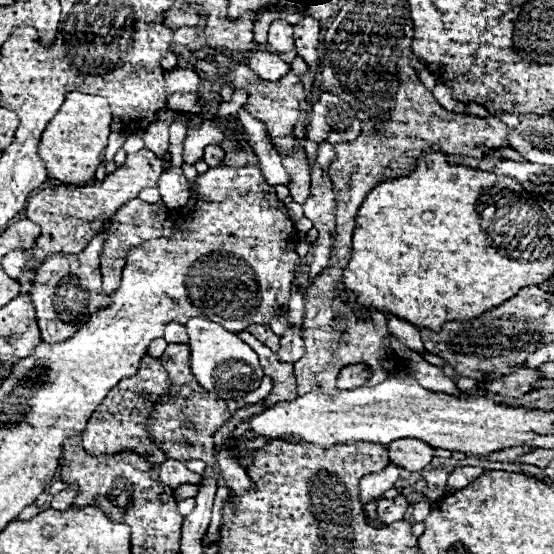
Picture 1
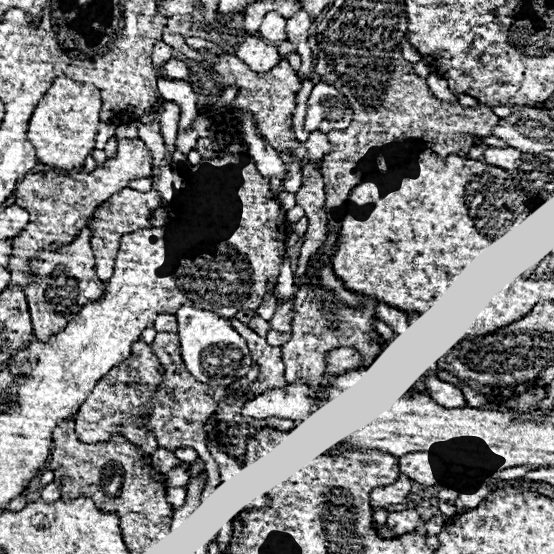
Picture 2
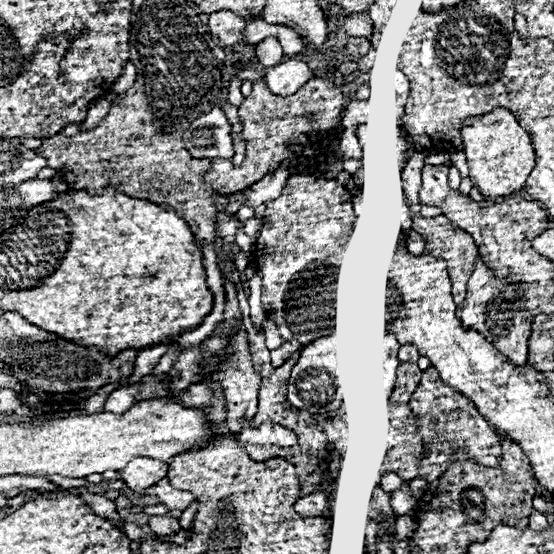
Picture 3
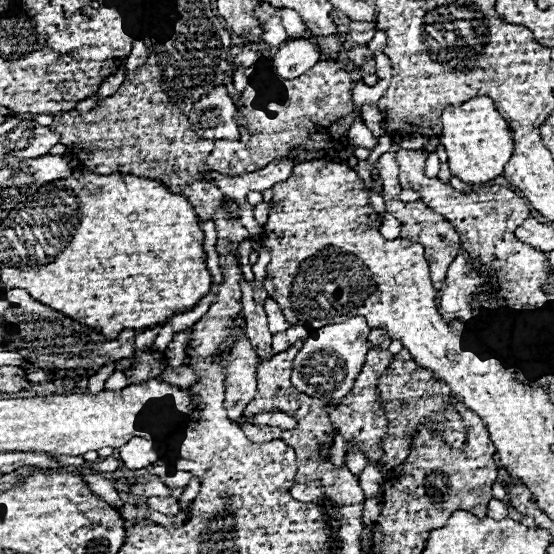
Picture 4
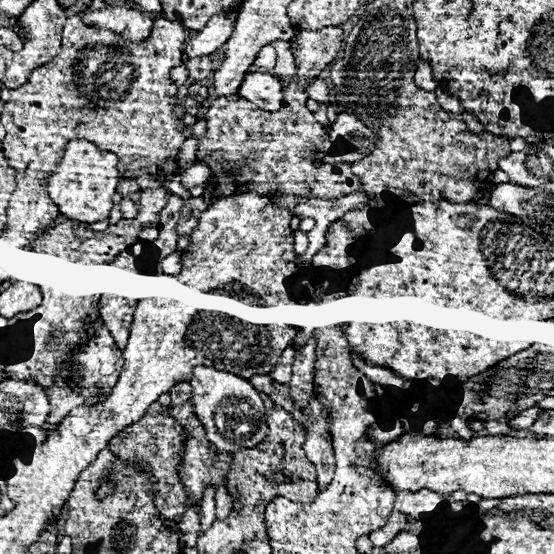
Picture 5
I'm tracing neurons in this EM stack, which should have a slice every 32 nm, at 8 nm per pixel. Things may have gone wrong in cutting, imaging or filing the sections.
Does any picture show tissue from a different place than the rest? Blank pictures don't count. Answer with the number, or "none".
none

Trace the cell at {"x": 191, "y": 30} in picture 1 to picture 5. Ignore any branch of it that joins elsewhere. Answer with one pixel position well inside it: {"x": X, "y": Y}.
{"x": 199, "y": 68}

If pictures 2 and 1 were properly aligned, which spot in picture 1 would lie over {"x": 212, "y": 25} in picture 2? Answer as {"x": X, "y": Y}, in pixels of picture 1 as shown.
{"x": 219, "y": 34}

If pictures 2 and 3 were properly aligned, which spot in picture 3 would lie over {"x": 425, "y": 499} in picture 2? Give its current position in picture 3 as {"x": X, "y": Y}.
{"x": 142, "y": 504}

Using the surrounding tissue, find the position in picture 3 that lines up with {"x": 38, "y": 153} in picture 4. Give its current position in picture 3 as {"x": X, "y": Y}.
{"x": 28, "y": 176}

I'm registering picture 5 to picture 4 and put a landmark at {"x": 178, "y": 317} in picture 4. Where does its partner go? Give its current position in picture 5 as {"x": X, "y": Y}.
{"x": 381, "y": 368}

